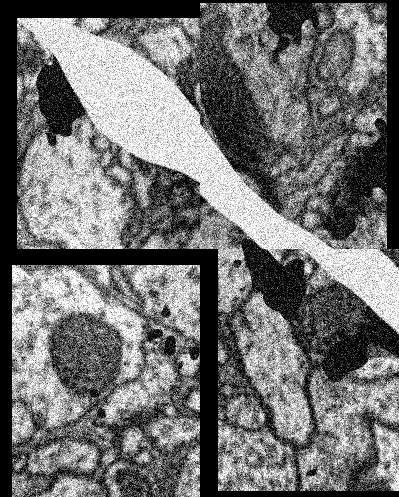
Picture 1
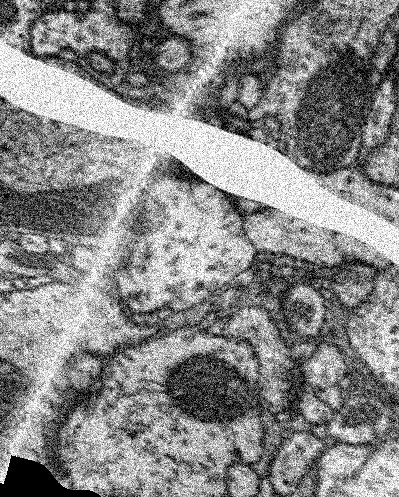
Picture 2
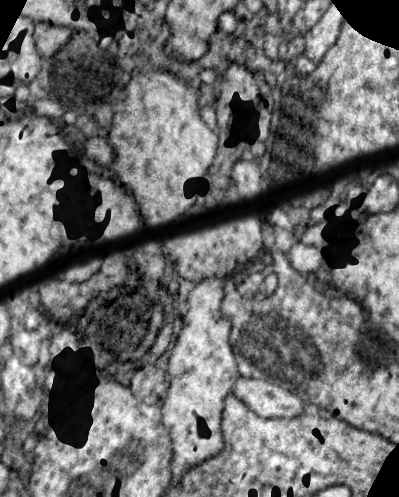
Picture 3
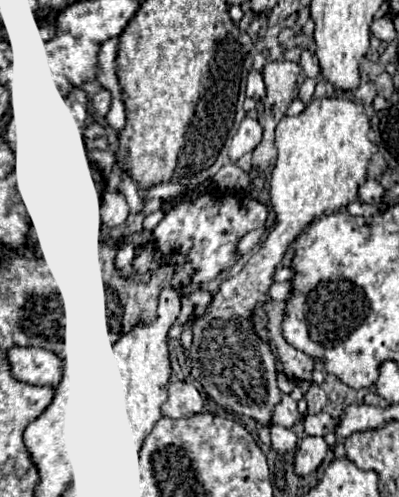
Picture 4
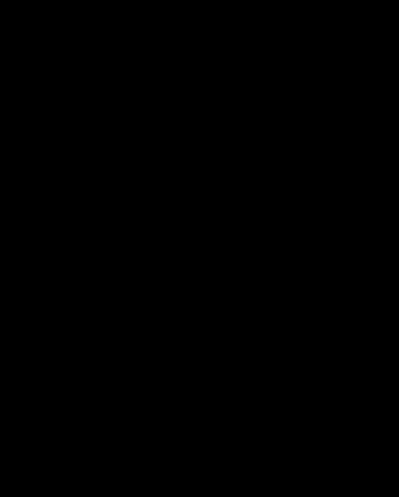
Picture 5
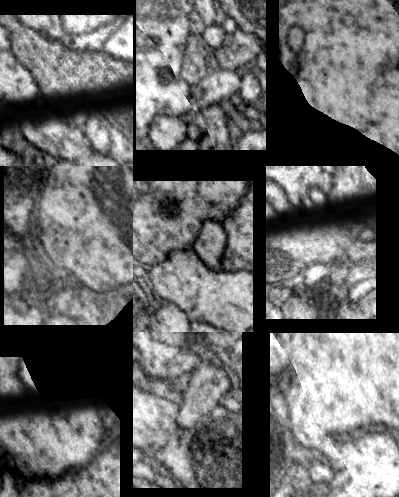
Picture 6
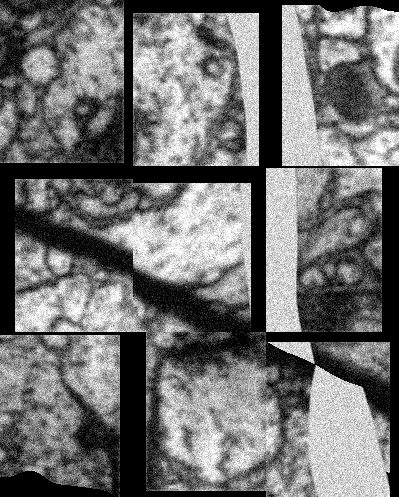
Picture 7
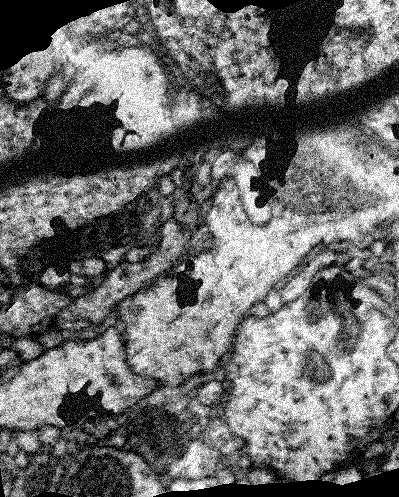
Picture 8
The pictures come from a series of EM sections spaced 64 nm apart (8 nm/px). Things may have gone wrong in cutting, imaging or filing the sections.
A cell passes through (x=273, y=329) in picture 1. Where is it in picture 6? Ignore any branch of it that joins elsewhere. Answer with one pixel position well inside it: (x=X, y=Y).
(x=236, y=300)

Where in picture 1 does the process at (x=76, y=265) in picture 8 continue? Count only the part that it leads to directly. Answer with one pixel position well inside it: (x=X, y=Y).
(x=180, y=191)

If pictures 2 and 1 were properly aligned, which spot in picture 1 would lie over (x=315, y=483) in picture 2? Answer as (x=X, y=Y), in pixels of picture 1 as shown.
(x=44, y=492)

